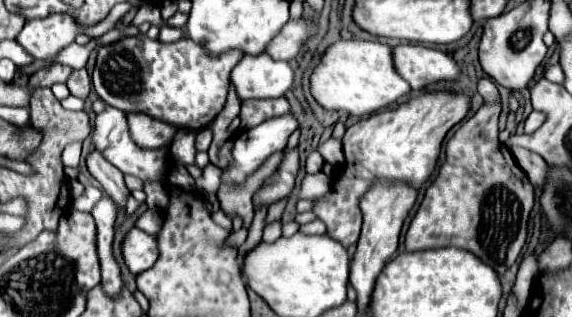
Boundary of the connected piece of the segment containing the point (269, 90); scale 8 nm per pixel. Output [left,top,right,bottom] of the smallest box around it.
[232,53,294,99]

